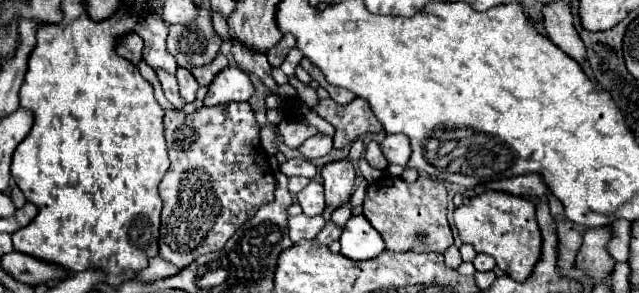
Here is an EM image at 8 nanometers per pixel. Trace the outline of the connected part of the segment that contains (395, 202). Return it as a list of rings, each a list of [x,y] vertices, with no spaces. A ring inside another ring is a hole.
[[[384,176],[368,186],[362,214],[380,232],[390,252],[444,252],[454,244],[446,218],[448,194],[440,180],[420,176],[416,182],[406,182],[398,176]]]

